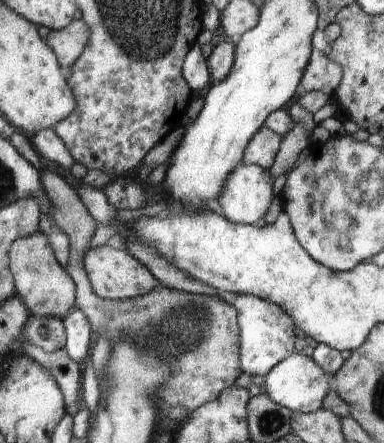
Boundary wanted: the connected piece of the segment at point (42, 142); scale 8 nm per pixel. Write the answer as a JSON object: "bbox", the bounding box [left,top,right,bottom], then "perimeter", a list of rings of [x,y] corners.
{"bbox":[31,128,74,170],"perimeter":[[[53,128],[41,129],[32,137],[31,145],[36,148],[37,153],[44,159],[57,163],[66,170],[71,170],[74,159],[69,155],[67,147],[53,131]]]}

